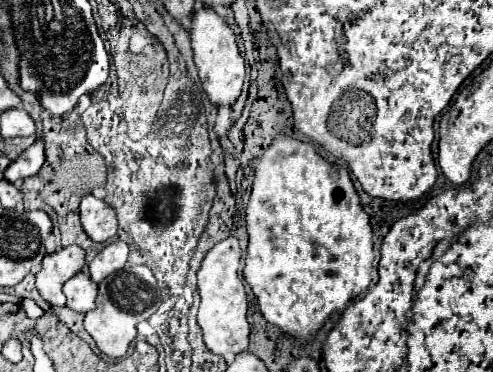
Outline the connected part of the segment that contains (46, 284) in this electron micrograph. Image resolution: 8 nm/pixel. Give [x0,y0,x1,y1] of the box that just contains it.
[36,246,84,306]

